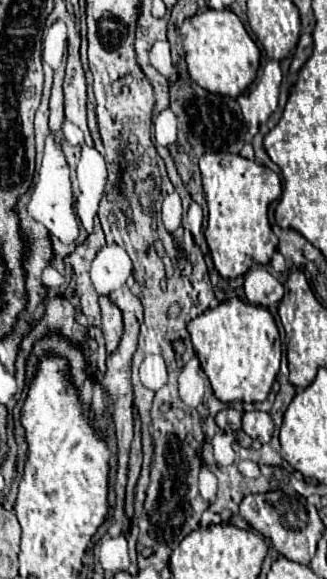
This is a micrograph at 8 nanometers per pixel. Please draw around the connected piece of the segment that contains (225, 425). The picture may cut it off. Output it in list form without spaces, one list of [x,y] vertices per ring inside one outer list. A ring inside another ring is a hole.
[[[226,408],[216,416],[216,424],[224,430],[224,432],[236,432],[242,426],[242,412],[234,410],[234,408]]]

